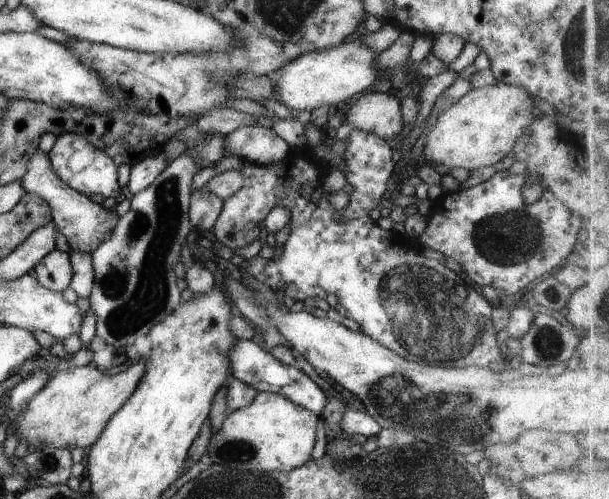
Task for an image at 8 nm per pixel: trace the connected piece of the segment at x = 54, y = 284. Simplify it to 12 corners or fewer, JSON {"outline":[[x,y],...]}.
{"outline":[[54,248],[31,273],[62,293],[73,280],[70,255]]}

